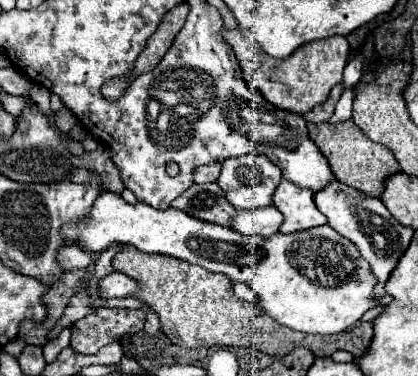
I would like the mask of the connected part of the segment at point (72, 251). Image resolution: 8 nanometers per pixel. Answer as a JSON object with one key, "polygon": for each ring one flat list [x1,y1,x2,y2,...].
{"polygon":[[70,246,70,248,62,248,62,250,60,250,60,262,58,262,58,266,60,266,64,272,86,268,86,266,90,266,90,262,92,262,90,254,88,254,86,250,82,250,82,248]]}

